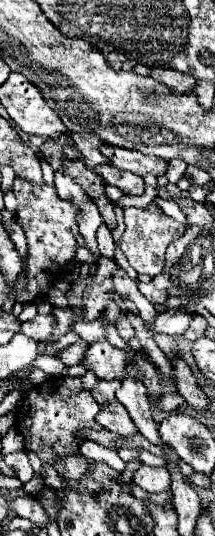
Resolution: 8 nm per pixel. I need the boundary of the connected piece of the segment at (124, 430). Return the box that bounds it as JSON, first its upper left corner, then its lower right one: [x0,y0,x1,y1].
[97,402,139,438]

